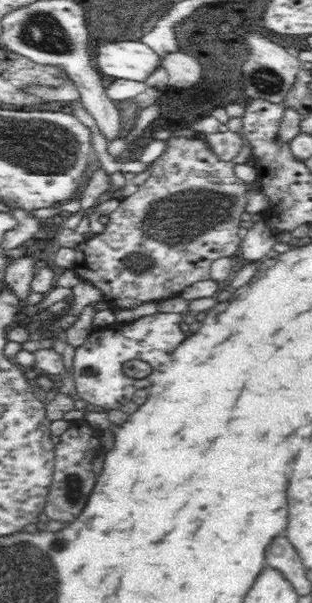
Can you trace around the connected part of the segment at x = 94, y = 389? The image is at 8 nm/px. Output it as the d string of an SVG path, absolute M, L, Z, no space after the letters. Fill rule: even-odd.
M151 314L141 316L132 323L109 324L93 329L75 350L73 359L73 378L77 396L90 404L113 410L125 404L137 388L149 386L149 378L133 380L123 376L121 362L139 358L151 366L159 366L159 362L169 362L169 354L185 340L185 334L179 328L177 314ZM159 344L159 346L157 346Z

